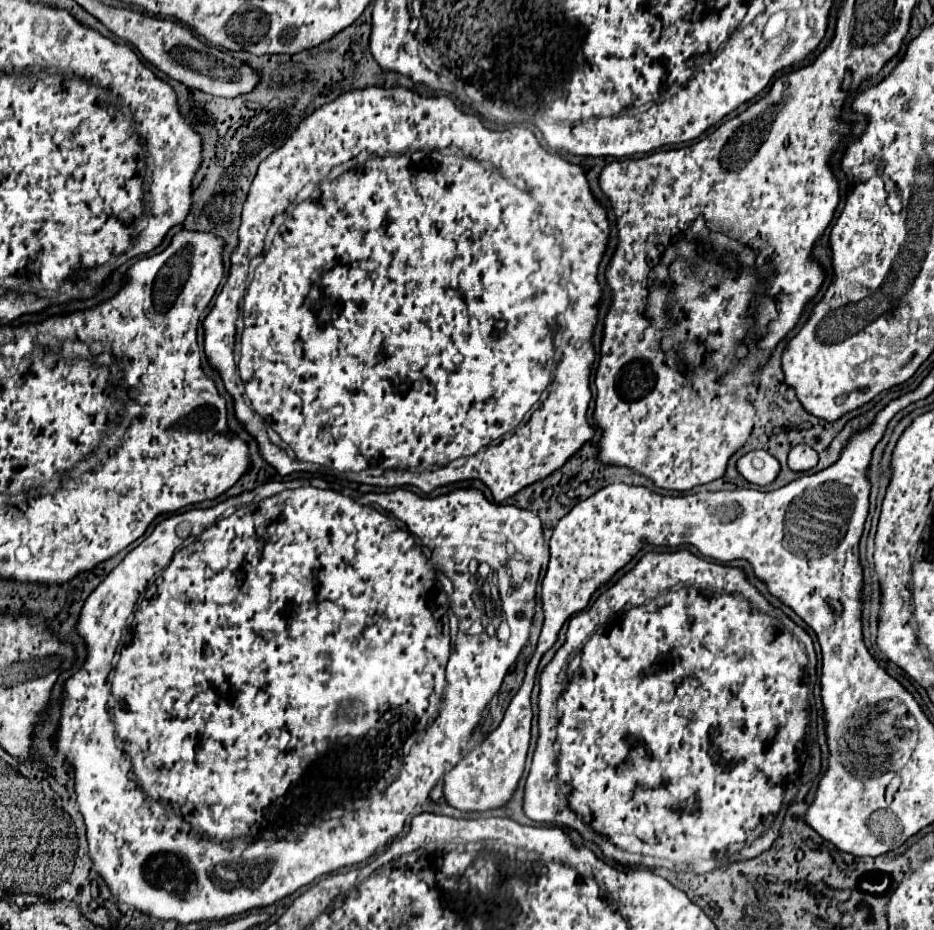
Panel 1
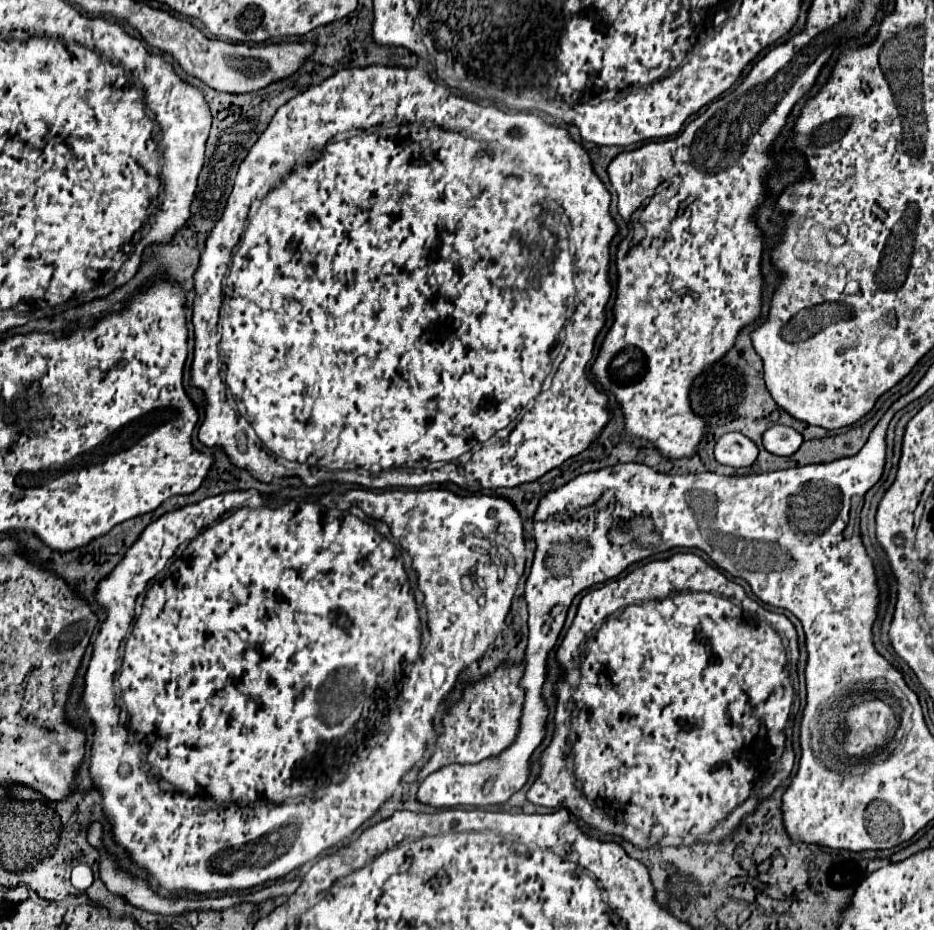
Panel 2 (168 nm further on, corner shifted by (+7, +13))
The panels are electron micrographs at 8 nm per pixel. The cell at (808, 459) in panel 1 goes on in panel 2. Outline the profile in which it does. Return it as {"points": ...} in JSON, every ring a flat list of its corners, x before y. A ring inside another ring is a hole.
{"points":[[771,426,763,434,763,446,777,456,793,456,803,444,803,436,787,426]]}

